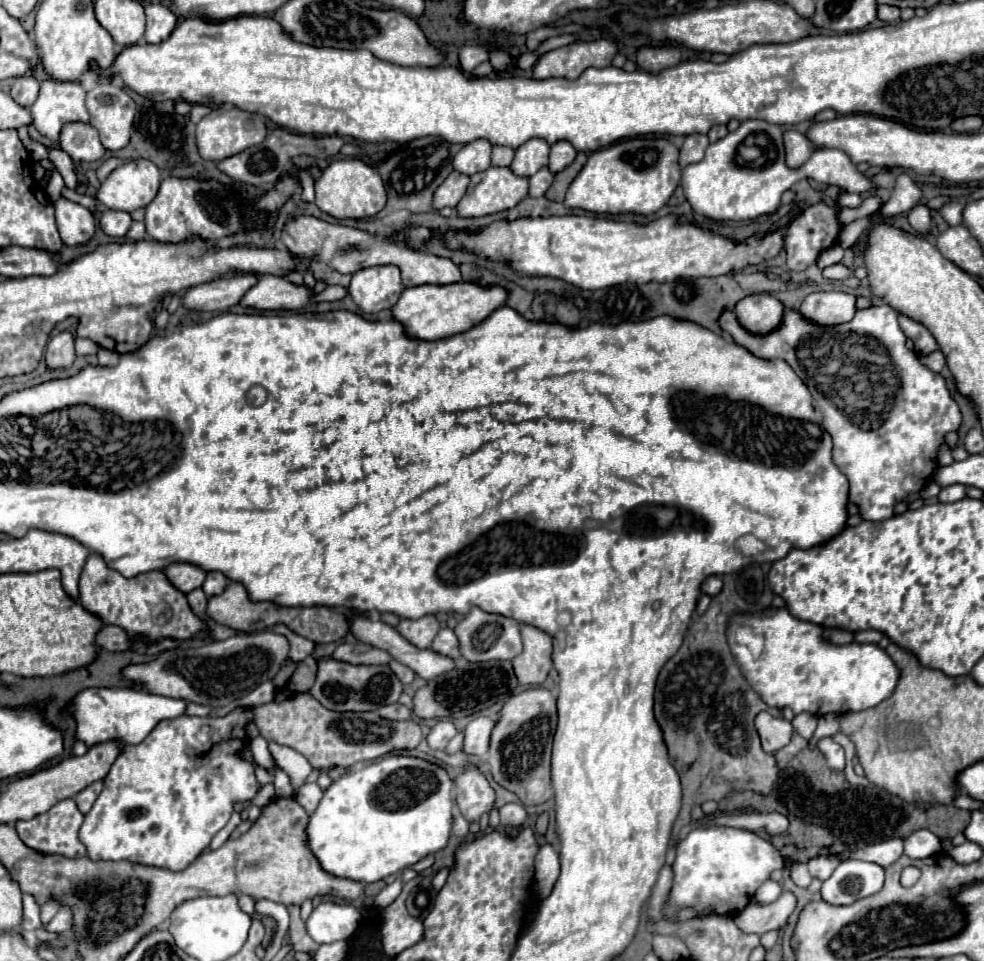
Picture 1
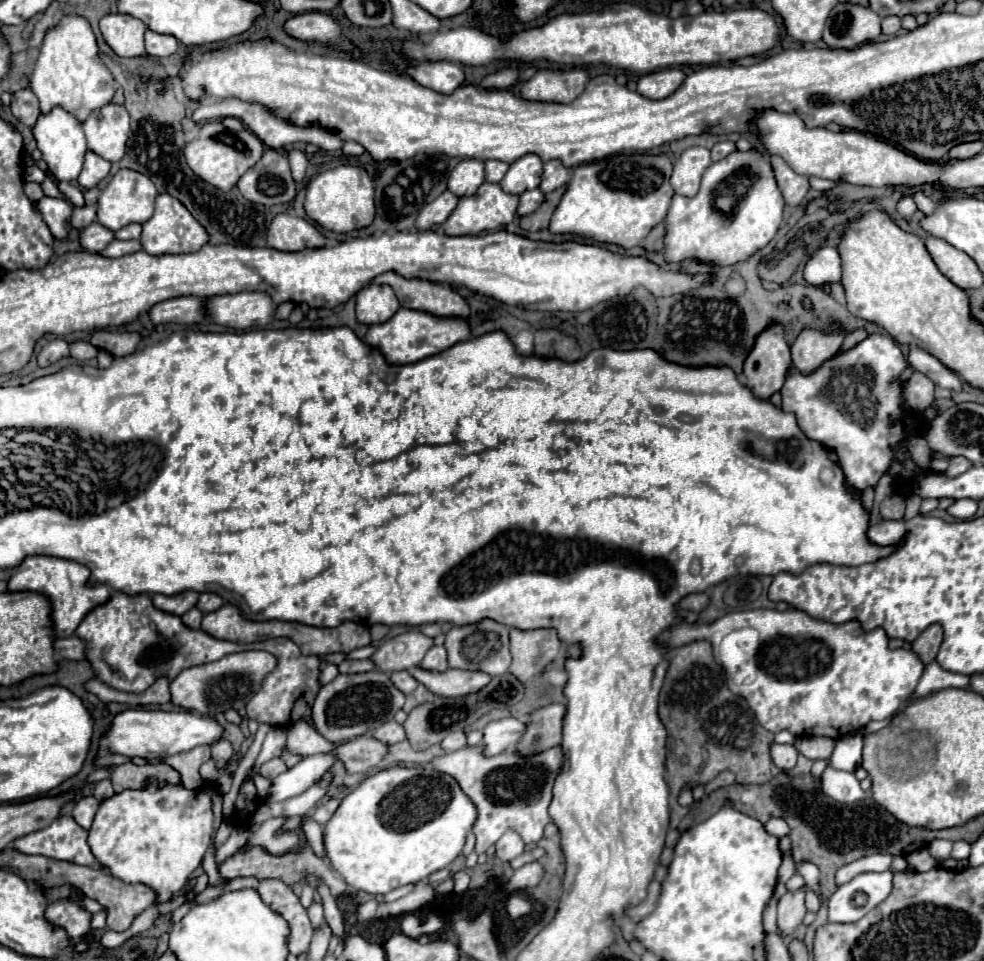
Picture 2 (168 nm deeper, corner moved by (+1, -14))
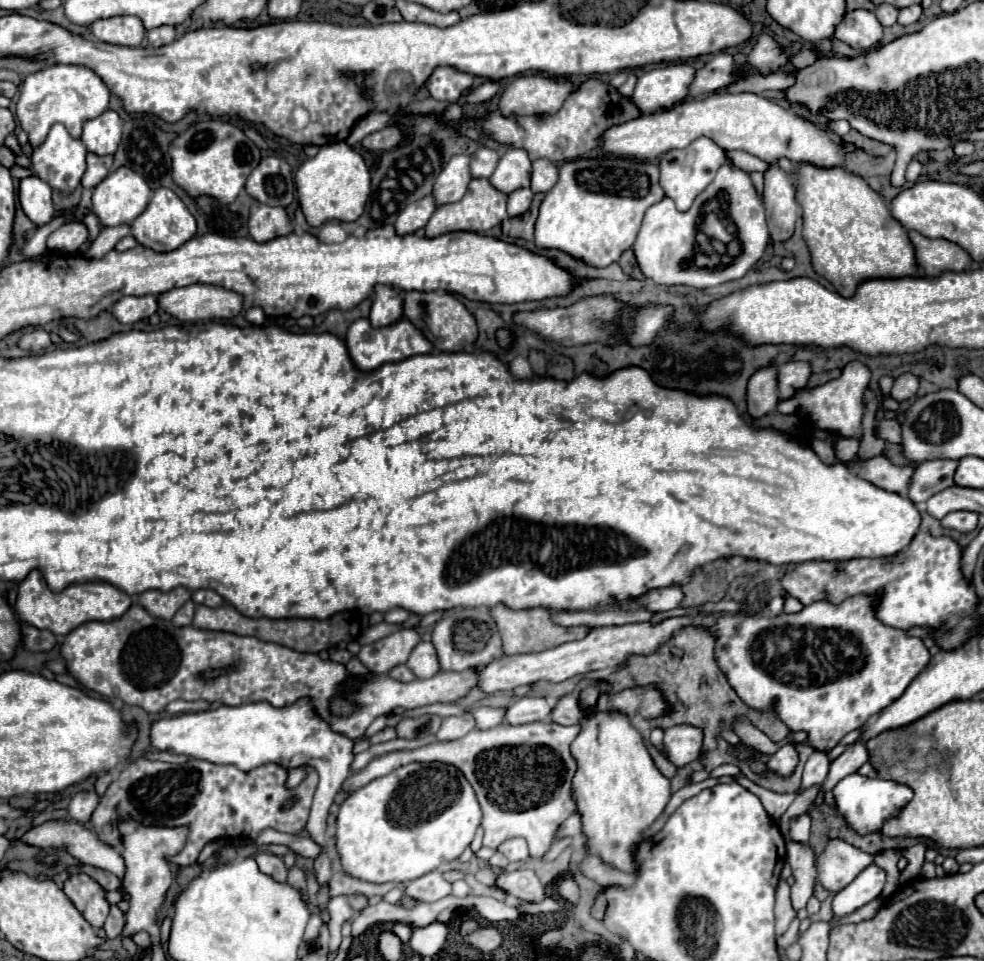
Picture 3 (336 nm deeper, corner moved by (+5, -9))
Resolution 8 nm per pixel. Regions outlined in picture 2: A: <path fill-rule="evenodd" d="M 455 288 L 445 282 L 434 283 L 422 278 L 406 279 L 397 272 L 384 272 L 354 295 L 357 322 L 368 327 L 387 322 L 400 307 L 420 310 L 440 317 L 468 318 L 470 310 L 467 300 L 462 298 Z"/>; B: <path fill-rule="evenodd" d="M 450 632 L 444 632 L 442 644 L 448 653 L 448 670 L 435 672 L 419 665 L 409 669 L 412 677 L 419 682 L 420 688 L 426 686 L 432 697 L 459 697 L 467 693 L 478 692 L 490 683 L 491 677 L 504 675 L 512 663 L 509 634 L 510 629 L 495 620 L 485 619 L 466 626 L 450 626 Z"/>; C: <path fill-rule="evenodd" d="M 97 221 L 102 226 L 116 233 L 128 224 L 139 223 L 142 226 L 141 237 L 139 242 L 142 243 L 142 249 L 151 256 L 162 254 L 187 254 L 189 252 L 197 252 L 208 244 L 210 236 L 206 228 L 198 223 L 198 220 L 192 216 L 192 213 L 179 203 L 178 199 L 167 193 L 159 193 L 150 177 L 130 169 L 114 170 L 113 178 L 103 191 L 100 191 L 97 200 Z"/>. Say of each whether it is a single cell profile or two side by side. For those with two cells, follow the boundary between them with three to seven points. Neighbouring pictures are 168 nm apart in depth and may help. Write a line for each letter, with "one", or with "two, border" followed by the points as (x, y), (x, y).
A: two, border (372, 282), (387, 283), (395, 293), (401, 306)
B: two, border (449, 668), (484, 671), (491, 676)
C: two, border (159, 193), (154, 200), (153, 213), (141, 225)

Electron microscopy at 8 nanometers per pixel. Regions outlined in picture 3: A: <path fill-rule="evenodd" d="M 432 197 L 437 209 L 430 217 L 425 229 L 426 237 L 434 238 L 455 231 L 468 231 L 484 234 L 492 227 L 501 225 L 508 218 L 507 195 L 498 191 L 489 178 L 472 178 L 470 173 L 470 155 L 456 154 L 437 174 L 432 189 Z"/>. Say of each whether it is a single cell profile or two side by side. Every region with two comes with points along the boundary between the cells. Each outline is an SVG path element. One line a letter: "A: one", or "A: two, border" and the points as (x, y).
A: two, border (472, 178), (465, 192), (458, 200), (445, 202), (437, 206)

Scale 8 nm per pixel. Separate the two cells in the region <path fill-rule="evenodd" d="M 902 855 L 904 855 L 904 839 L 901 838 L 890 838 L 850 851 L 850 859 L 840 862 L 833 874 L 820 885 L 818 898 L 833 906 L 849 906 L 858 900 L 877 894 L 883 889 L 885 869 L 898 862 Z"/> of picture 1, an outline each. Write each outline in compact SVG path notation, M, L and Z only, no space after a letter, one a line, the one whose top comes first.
M890 838L850 851L850 859L873 862L882 866L883 869L887 869L894 862L898 862L902 855L904 855L904 839L901 838Z
M844 859L820 885L818 898L833 906L849 906L880 892L885 877L885 869L879 864Z

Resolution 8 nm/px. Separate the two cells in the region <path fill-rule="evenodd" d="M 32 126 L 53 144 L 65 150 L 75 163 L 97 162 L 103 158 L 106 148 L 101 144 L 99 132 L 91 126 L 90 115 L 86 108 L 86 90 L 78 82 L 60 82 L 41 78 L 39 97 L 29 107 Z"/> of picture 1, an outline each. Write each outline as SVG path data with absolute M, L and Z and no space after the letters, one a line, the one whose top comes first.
M41 78L39 97L29 107L32 126L53 144L60 145L63 126L72 122L90 123L86 90L78 82Z
M91 123L65 124L61 130L59 147L65 150L75 163L97 162L106 153L99 132Z

